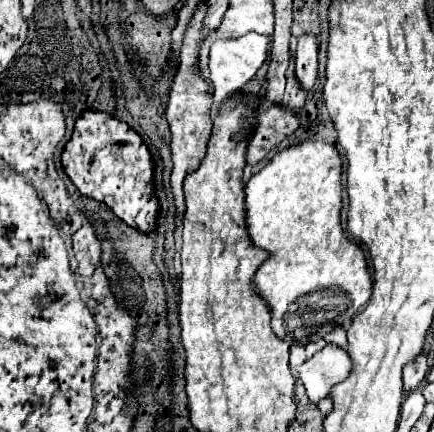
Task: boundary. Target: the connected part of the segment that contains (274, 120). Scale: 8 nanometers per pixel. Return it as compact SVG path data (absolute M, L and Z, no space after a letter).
M273 104L269 110L259 114L259 124L247 148L247 164L255 166L263 160L277 144L281 144L287 136L291 136L299 128L299 114Z

